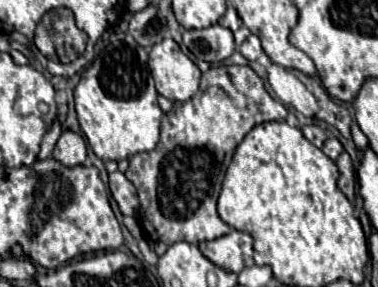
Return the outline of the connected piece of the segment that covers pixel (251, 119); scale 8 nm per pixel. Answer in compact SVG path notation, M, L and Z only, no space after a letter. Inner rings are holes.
M221 65L203 73L197 95L193 95L189 101L173 103L173 109L163 115L161 141L159 141L161 145L157 145L149 153L133 155L129 159L129 169L125 171L125 177L137 189L139 203L141 203L139 211L143 211L145 219L153 225L159 241L163 241L165 245L173 245L175 241L201 243L201 241L211 241L227 235L231 227L223 223L217 213L217 197L219 197L219 189L221 189L221 181L225 177L227 165L231 163L231 157L235 153L235 147L255 125L265 121L283 121L285 115L287 115L285 105L275 101L267 93L267 89L263 87L263 81L249 65L245 67Z

